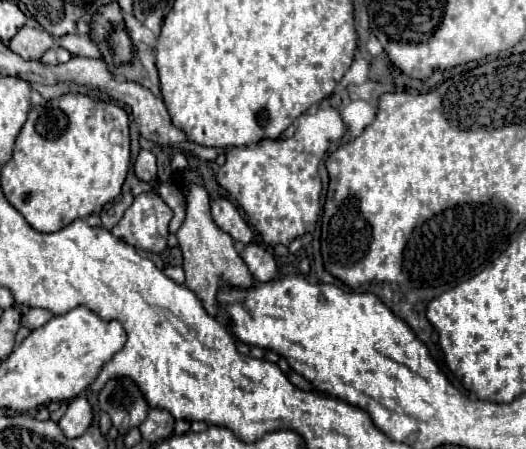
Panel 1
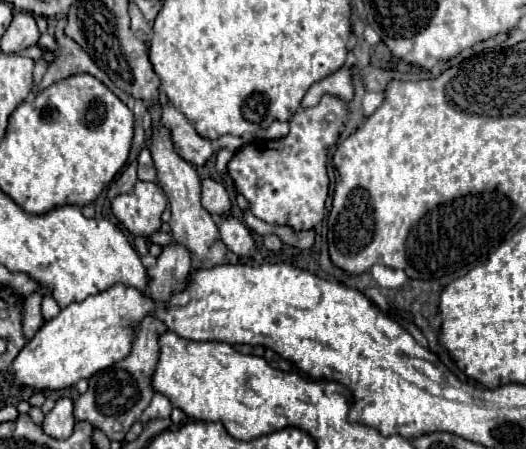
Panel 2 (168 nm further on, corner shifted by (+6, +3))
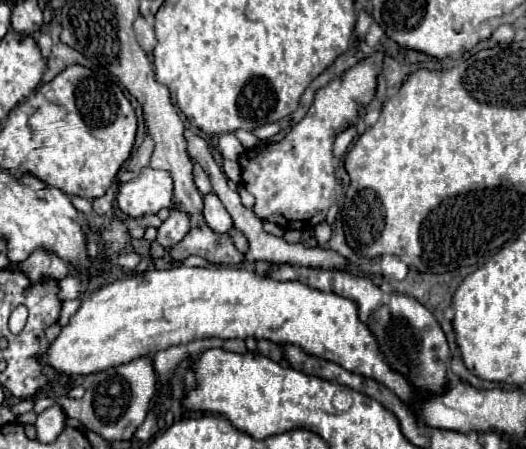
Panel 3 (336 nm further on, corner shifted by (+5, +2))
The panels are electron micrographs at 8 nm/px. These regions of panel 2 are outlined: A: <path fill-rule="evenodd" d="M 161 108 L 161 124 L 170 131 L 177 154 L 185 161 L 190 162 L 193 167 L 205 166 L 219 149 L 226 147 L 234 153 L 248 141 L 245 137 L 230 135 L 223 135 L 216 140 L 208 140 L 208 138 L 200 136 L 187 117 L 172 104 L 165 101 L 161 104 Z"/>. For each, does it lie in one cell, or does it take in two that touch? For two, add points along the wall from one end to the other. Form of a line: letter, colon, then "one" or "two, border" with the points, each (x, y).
A: one

